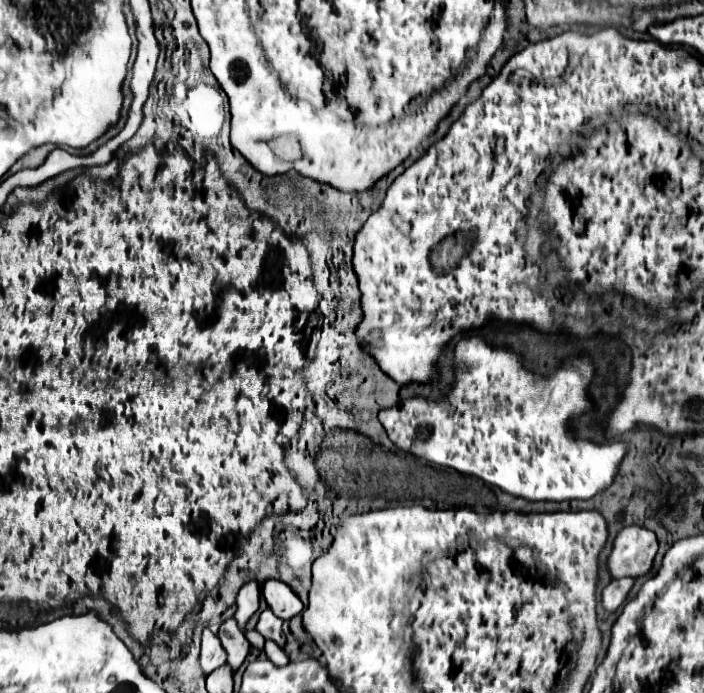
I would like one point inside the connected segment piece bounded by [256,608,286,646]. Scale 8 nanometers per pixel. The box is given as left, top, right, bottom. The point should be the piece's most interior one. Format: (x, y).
(270, 626)

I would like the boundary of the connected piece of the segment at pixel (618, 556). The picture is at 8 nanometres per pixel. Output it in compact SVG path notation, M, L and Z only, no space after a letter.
M626 526L614 542L608 568L614 578L638 578L652 570L656 554L658 538L652 530L642 526Z

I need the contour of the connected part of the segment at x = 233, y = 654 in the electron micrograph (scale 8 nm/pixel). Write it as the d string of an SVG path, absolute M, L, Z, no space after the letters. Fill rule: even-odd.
M228 618L220 626L218 636L222 640L224 650L228 652L228 664L232 666L232 670L238 670L250 652L250 642L246 640L244 630L238 626L238 622L234 618Z

